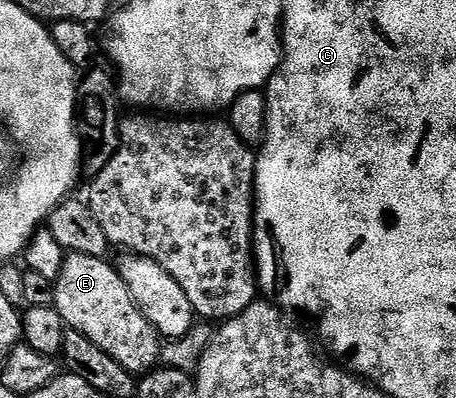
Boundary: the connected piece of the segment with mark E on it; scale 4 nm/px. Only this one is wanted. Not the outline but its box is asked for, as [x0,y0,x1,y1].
[53,252,161,374]

